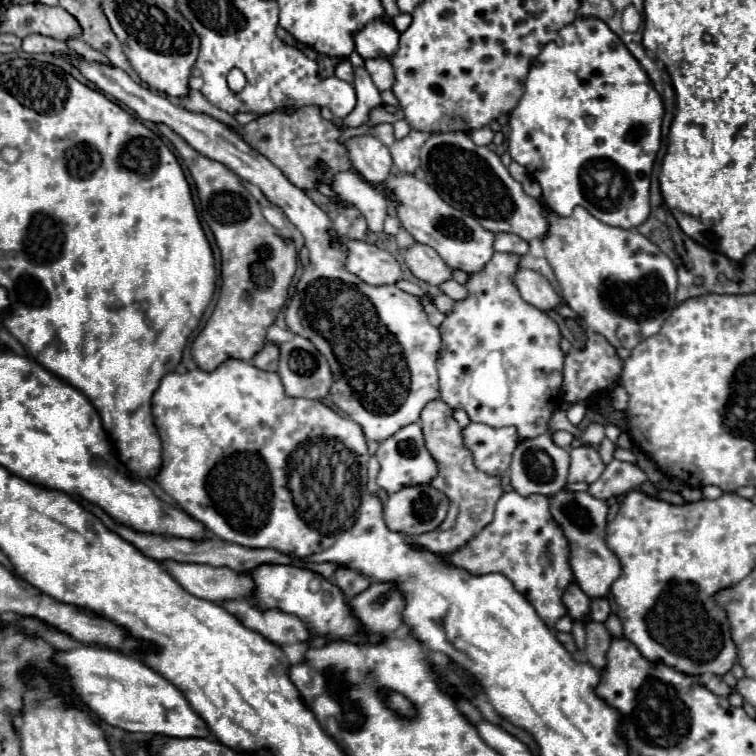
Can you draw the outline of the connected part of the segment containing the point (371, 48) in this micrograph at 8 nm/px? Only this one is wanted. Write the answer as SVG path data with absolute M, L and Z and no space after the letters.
M374 20L370 24L366 24L360 32L354 34L354 42L356 42L356 52L364 58L386 58L390 60L390 56L398 50L398 30L382 20Z

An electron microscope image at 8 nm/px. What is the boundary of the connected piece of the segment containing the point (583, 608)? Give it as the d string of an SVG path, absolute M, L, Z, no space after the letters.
M570 584L562 596L562 602L568 610L568 614L574 618L574 620L580 620L584 618L588 612L590 612L590 598L580 590L578 584Z

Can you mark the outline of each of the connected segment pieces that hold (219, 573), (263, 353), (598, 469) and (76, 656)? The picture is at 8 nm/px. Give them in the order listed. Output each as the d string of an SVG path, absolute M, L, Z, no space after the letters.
M164 560L162 564L184 590L204 600L222 602L240 596L248 598L254 590L250 576L230 568L212 568L210 564L186 564L176 560Z
M266 344L252 360L254 366L268 370L268 372L276 372L278 370L278 346L276 344Z
M576 446L570 450L570 472L568 482L596 482L604 472L604 462L596 448Z
M80 646L74 650L58 650L52 660L66 670L71 691L82 705L110 726L128 732L148 732L176 738L210 736L208 726L190 708L182 692L140 662L134 654Z

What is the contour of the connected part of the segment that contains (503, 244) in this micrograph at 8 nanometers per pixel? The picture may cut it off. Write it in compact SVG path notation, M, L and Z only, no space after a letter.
M500 232L496 234L496 242L494 242L494 250L498 252L514 252L514 254L526 254L530 248L530 244L526 240L522 240L520 236L508 234L508 232Z

